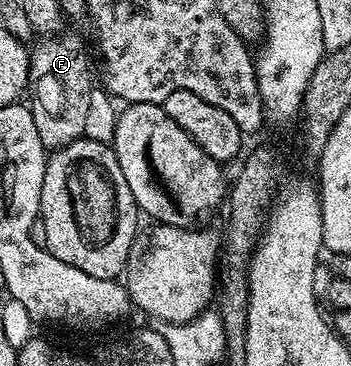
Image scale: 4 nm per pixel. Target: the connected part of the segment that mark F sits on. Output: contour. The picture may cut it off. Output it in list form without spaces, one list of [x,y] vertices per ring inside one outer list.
[[[64,31],[39,42],[30,55],[28,103],[42,145],[53,151],[83,136],[94,82],[88,53],[80,36]]]

